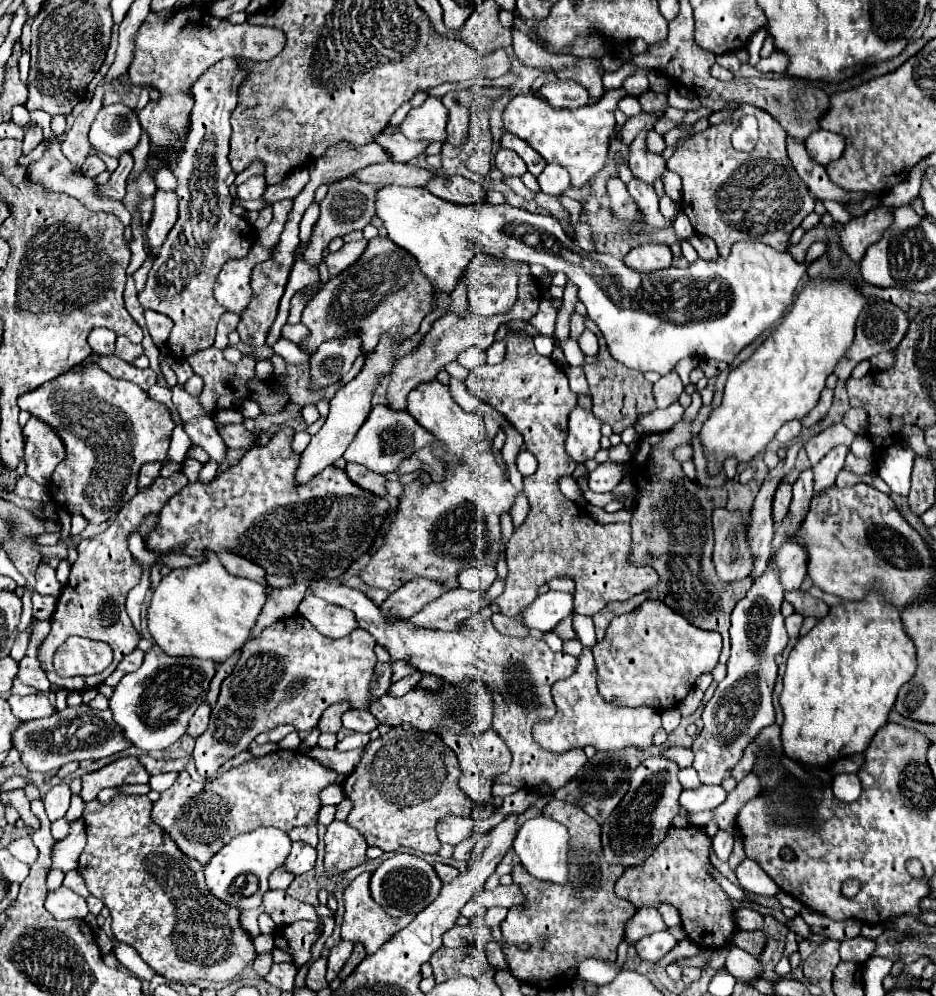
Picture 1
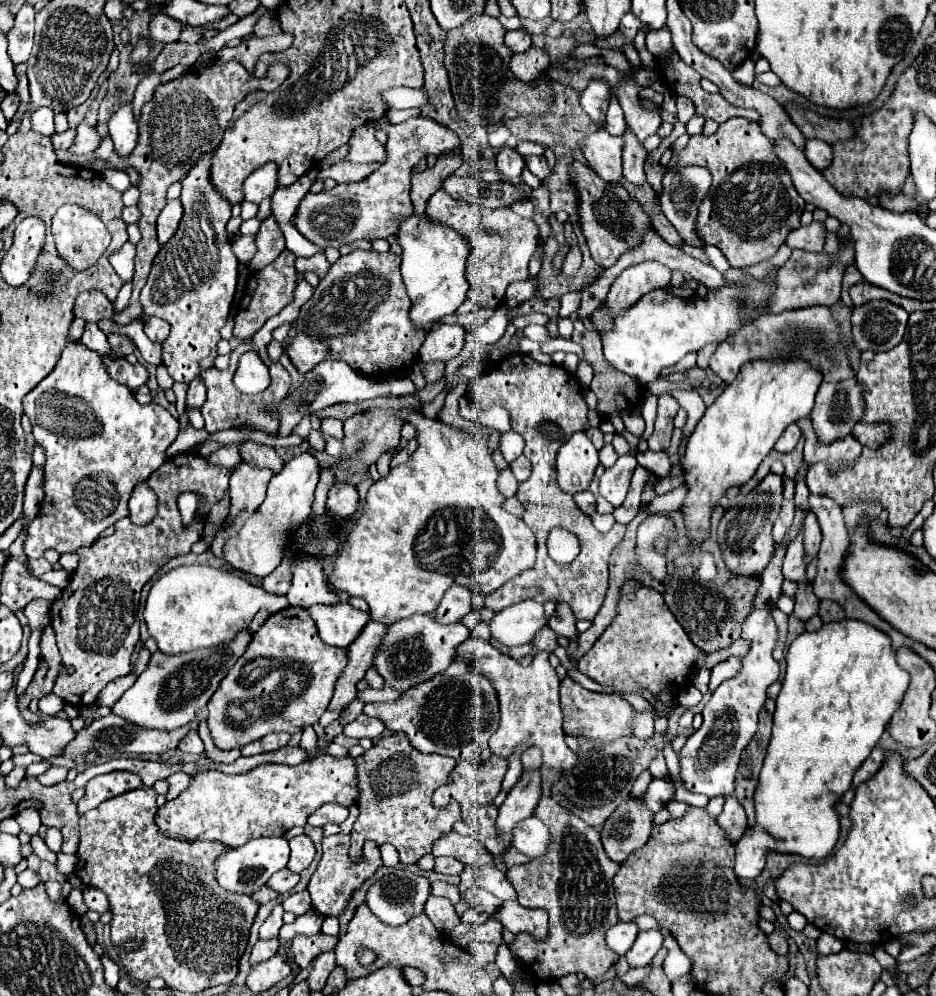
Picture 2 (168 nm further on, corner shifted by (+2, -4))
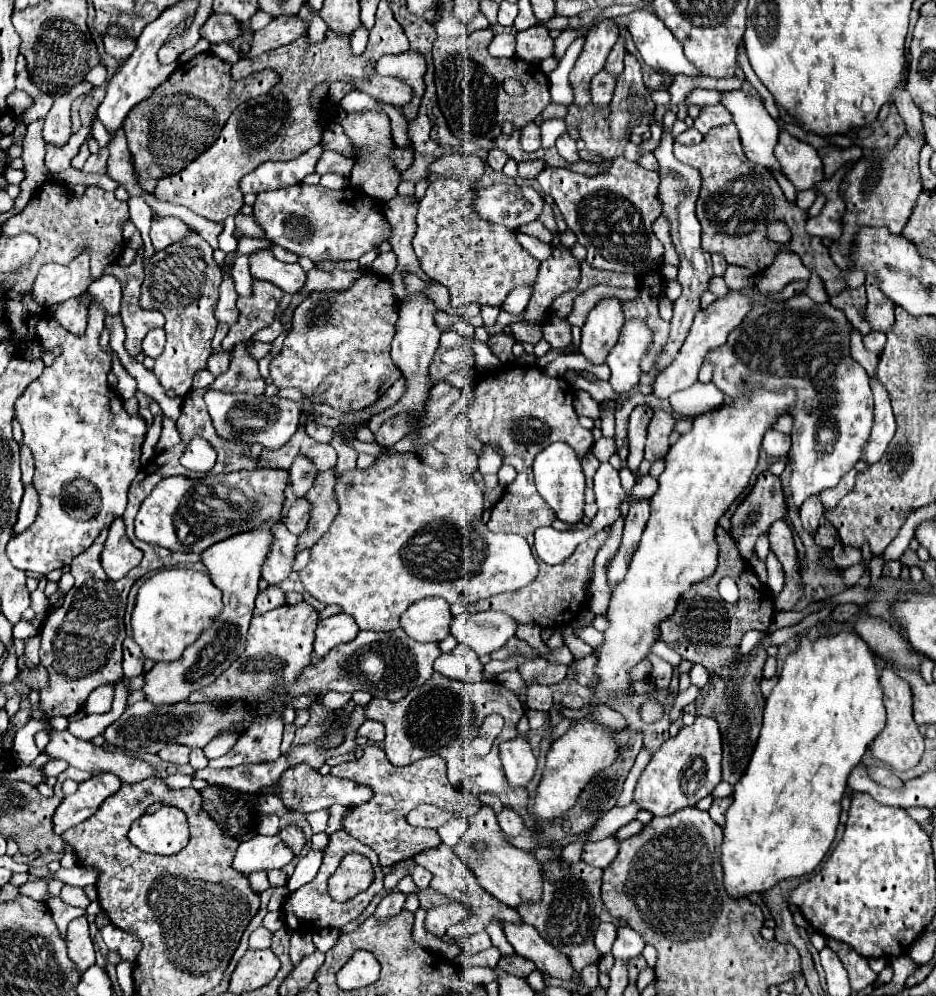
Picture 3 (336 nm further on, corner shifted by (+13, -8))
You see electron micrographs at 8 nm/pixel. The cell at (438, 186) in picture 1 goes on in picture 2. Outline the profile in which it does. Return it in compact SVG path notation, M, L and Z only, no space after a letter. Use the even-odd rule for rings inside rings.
M436 191L428 199L426 213L432 219L438 219L456 231L464 233L470 239L470 257L466 265L466 277L470 283L470 289L466 293L466 299L462 307L458 307L458 313L470 313L476 309L496 309L504 303L506 287L514 281L528 279L528 261L536 251L538 245L538 227L516 213L512 213L506 207L500 209L484 209L476 207L466 201L458 201L444 191ZM490 231L496 231L494 235Z

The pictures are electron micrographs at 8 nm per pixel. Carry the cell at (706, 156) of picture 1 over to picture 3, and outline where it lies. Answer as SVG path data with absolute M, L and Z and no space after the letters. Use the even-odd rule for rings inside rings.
M733 123L711 129L699 145L689 147L675 143L675 157L685 165L693 165L701 173L701 193L695 213L703 225L703 251L721 253L729 265L747 267L755 275L759 271L765 271L767 265L775 261L775 255L779 251L791 251L801 257L803 265L811 273L817 273L821 277L829 297L835 297L847 289L847 283L841 279L843 271L833 263L829 249L821 243L821 237L811 237L805 233L805 223L809 219L807 211L787 201L769 169L751 163L743 155L739 131ZM771 219L781 219L789 225L793 231L793 243L775 245L763 237Z

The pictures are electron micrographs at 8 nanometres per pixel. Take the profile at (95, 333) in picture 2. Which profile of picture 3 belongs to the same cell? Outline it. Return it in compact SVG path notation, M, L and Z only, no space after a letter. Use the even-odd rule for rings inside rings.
M67 299L65 303L57 303L55 307L49 307L49 315L57 319L69 333L81 337L87 327L87 311L89 307L81 303L79 299Z

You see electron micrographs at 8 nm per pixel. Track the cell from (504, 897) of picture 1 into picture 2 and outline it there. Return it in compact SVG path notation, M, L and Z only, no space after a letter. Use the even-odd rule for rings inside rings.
M504 901L494 913L494 919L498 919L514 935L520 931L526 931L536 939L544 939L548 933L546 911L522 907L518 901Z

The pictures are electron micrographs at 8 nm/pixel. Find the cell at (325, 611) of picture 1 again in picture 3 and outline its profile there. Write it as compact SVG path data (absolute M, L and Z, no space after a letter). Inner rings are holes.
M339 613L331 615L317 625L317 637L315 637L315 653L319 657L325 657L333 647L341 643L349 643L359 633L359 625L351 615Z

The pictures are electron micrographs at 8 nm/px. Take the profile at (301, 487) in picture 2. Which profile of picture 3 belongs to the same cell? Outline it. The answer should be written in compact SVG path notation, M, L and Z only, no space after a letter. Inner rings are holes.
M267 521L255 531L229 537L223 543L215 543L215 547L203 551L203 565L207 567L213 585L223 593L223 611L219 613L215 623L207 631L203 631L203 635L199 635L199 639L195 639L191 647L183 651L181 659L171 663L155 663L155 667L145 675L143 691L147 693L147 701L155 705L187 701L191 691L213 683L225 669L229 669L235 659L239 659L245 649L245 637L249 621L253 617L261 565L265 563L269 547L273 543L273 537L269 533L271 525L275 525L275 521Z

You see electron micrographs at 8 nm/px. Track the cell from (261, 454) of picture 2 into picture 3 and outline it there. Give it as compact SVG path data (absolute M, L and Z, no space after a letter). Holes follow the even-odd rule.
M255 469L251 475L209 475L205 491L193 491L193 479L173 475L155 485L135 517L139 541L155 543L171 551L203 553L217 541L253 531L265 521L281 521L289 473L283 469ZM245 499L245 501L239 501Z

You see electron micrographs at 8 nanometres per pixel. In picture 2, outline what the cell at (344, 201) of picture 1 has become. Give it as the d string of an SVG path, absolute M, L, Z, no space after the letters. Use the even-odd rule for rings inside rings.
M412 117L404 123L398 125L384 125L384 129L388 131L388 159L386 163L374 171L372 175L368 175L366 179L358 181L358 183L338 183L336 187L322 191L322 193L306 193L306 197L302 199L300 207L298 207L298 219L296 219L296 229L314 245L326 249L326 247L342 247L346 243L358 241L358 239L368 239L372 241L374 237L378 239L386 239L390 235L394 235L398 231L398 217L406 217L412 215L414 207L410 201L410 169L426 155L442 155L446 151L454 151L460 149L460 141L458 135L454 131L450 131L448 127L442 127L440 123L434 123L432 117Z

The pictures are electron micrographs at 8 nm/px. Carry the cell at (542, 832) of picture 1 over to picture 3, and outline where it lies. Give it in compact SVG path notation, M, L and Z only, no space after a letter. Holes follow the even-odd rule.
M503 807L503 811L497 815L497 819L499 819L499 827L501 827L503 833L509 835L509 837L521 835L523 829L525 829L523 819L521 819L513 809L509 809L509 807Z

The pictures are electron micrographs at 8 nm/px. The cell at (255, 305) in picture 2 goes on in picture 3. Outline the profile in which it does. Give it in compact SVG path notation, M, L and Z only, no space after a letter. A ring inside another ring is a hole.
M253 281L253 295L251 297L239 297L237 309L239 309L239 321L229 329L227 337L223 339L221 348L223 351L231 351L235 343L249 341L251 335L267 325L273 323L273 311L283 297L283 291L269 281Z

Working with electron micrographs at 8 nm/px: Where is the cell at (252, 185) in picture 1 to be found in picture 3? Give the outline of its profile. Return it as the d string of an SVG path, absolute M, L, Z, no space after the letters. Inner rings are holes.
M315 145L295 161L263 163L253 173L249 173L241 179L241 191L243 193L263 193L263 191L275 191L275 189L283 189L283 187L301 183L307 175L315 173L315 165L321 157L321 151L323 151L323 147Z

